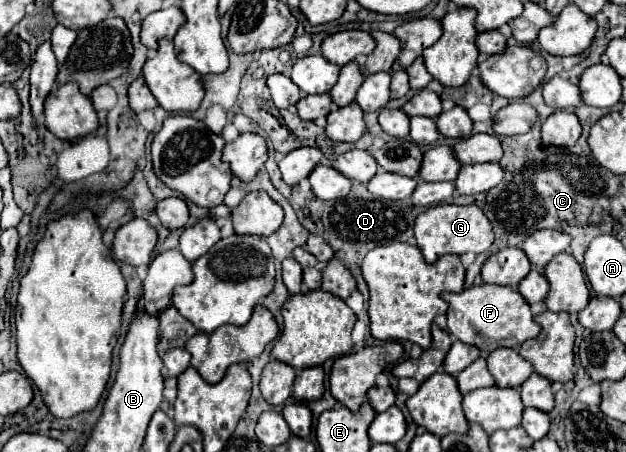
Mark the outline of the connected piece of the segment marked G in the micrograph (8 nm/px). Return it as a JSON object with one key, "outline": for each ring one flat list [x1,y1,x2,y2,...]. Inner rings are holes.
{"outline":[[440,203,420,213,414,223,414,237,418,241,418,249,422,251,428,263,434,263,438,257,446,253,454,253,454,255,462,255,468,251,484,253,494,241,490,221,476,205,462,207,462,205,450,205,450,203]]}

